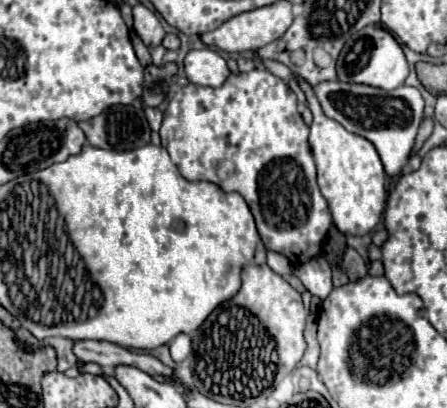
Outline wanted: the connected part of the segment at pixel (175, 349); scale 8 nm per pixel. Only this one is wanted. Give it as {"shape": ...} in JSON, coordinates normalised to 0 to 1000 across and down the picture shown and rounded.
{"shape":[[[405,816],[405,821],[396,821],[396,826],[378,841],[378,850],[383,850],[383,875],[387,875],[387,885],[391,885],[391,890],[405,890],[405,885],[427,865],[427,826],[414,821],[414,816]]]}

